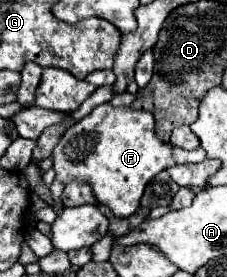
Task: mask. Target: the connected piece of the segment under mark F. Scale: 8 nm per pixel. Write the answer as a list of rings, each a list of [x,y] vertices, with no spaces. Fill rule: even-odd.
[[[109,103],[97,105],[87,117],[71,125],[61,137],[61,141],[57,143],[57,147],[53,149],[51,157],[53,157],[55,179],[59,179],[61,183],[71,183],[71,181],[87,183],[93,189],[95,199],[101,205],[109,207],[115,217],[133,215],[139,209],[139,201],[143,197],[147,183],[163,169],[169,169],[175,165],[171,157],[171,145],[155,137],[153,125],[155,125],[155,119],[149,111],[133,111],[131,107],[121,109],[121,107],[111,107]]]

